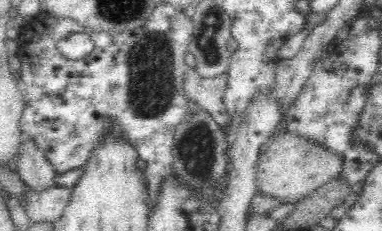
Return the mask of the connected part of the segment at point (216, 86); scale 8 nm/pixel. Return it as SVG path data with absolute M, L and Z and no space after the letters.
M189 65L186 66L184 78L185 91L191 97L191 101L207 110L207 113L211 114L211 118L222 128L229 127L231 125L231 117L229 117L227 108L222 100L229 74L223 72L215 77L203 79Z

